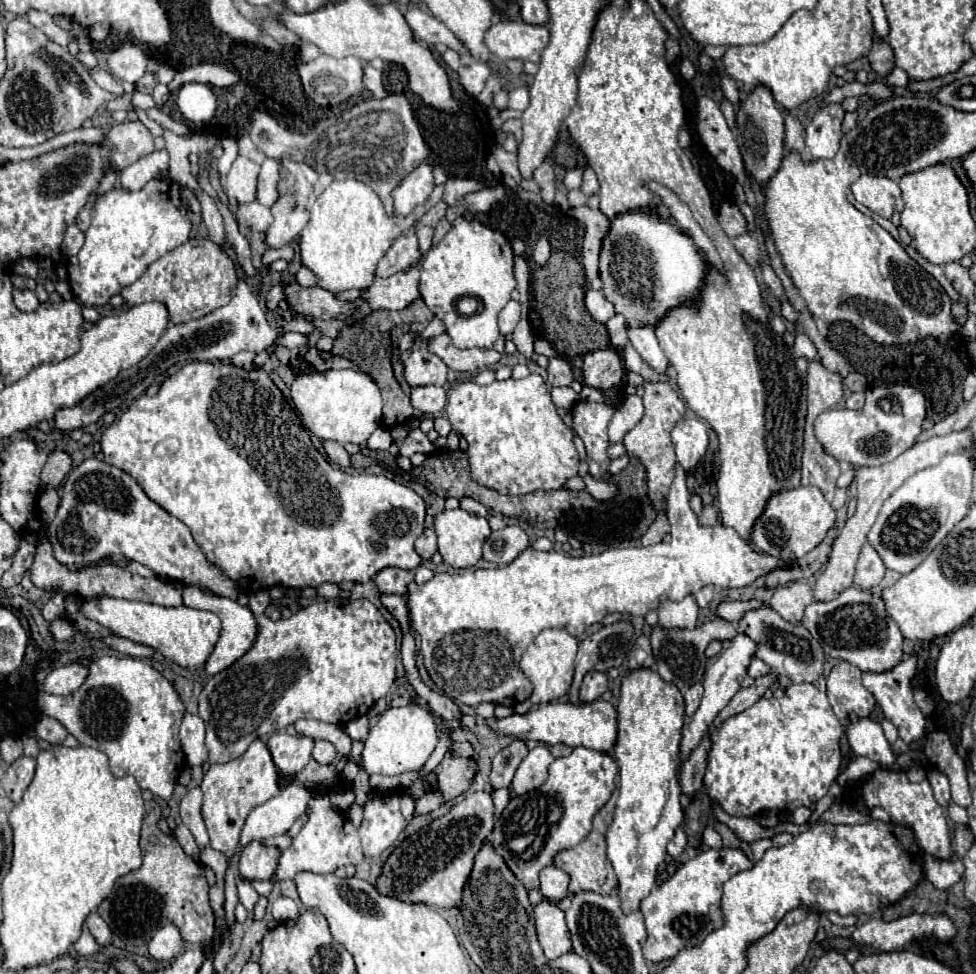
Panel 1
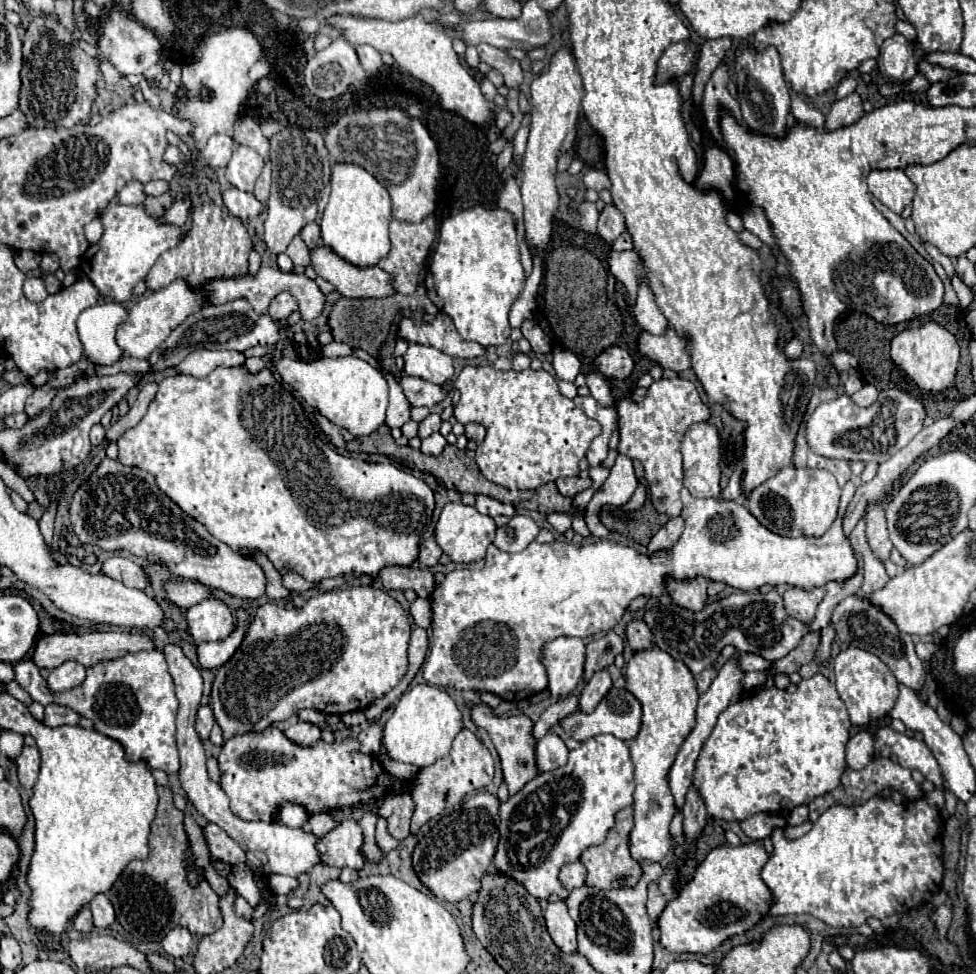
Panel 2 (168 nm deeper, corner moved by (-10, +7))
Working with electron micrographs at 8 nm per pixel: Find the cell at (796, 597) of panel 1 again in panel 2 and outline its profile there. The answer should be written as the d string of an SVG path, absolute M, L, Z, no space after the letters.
M787 588L783 594L783 602L785 602L785 612L799 620L809 624L815 618L815 610L817 604L821 602L821 598L825 596L825 588L815 588L815 590L803 590L803 588Z

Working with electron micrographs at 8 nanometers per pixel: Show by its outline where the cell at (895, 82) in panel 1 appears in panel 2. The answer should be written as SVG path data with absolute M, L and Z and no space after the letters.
M925 60L919 62L919 70L921 70L921 74L927 76L929 82L943 82L943 80L955 78L959 74L955 70L947 70L947 68L941 68L941 66L933 66L933 64L925 62Z

